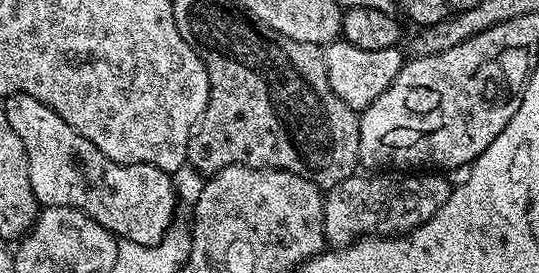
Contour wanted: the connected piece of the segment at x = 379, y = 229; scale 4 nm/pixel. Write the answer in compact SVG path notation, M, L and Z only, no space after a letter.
M431 173L367 175L350 175L326 192L323 201L323 238L332 248L345 247L364 237L394 237L409 232L429 221L429 217L441 209L452 192L446 178L434 179Z

